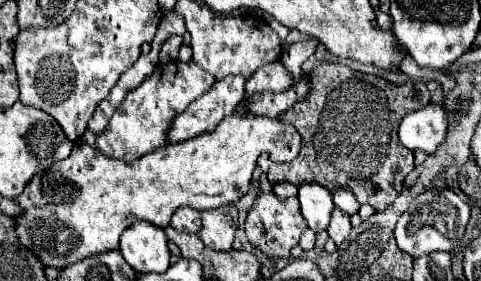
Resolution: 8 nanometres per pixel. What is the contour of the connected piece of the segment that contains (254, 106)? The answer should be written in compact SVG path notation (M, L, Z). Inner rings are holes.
M304 74L302 80L298 84L294 84L294 88L290 88L290 92L254 94L252 98L246 98L244 104L246 104L246 110L252 112L252 114L280 116L282 112L292 108L292 104L302 100L308 92L310 92L310 74Z

